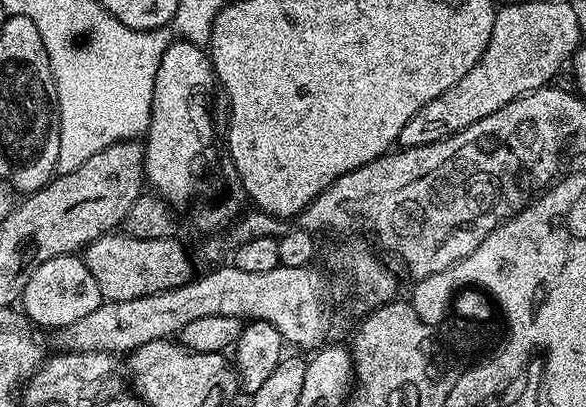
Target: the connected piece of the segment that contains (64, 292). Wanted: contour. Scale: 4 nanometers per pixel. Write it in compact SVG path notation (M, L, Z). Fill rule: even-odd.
M74 253L50 258L36 268L33 276L29 276L29 284L25 284L21 307L22 313L36 326L62 328L73 324L73 320L81 320L81 316L89 316L89 312L96 310L103 301L101 288L97 288L97 280L93 280L93 272L89 272L82 257Z

